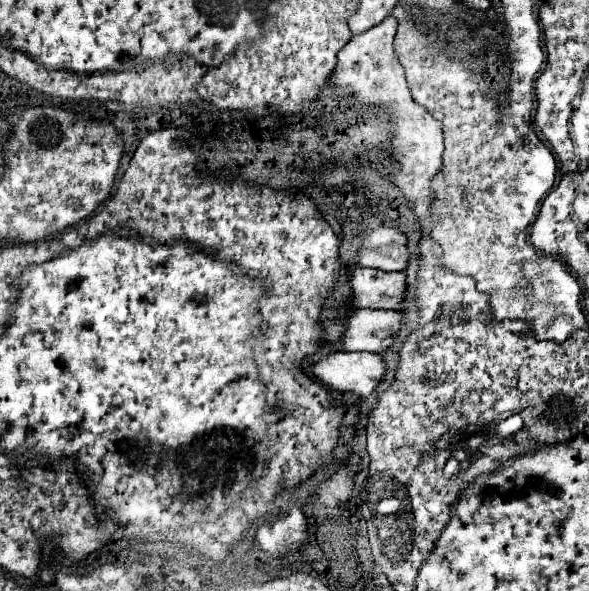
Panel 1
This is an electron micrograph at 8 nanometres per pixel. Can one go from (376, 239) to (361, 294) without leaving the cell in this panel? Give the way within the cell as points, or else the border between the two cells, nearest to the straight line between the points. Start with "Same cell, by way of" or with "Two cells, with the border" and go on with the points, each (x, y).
Two cells, with the border (356, 266), (377, 268), (378, 270), (385, 271), (404, 271)

